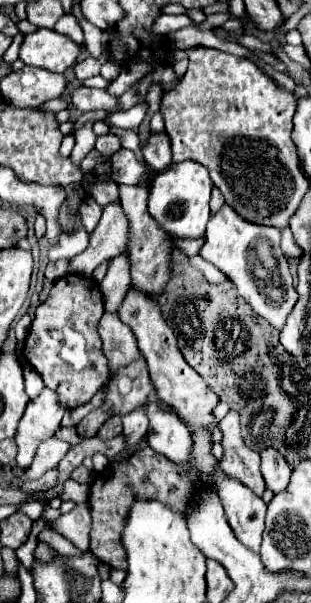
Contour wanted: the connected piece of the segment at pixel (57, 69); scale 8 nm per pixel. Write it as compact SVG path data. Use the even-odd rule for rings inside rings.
M44 27L34 33L26 33L20 45L20 59L26 65L42 67L54 73L64 73L72 67L78 53L78 45L70 37Z

